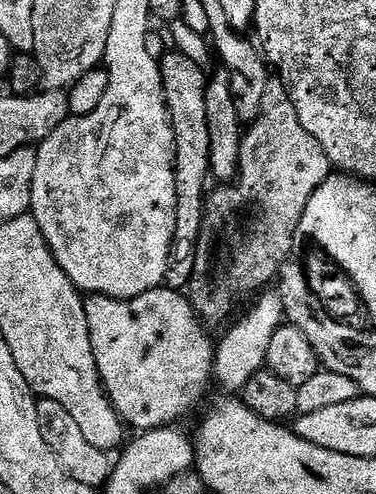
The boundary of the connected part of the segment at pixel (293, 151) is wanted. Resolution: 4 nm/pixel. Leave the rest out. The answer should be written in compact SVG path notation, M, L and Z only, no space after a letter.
M272 79L268 83L258 117L249 122L248 128L241 136L237 177L232 183L219 184L219 189L215 193L213 190L204 201L202 233L210 233L211 239L214 240L214 278L211 279L210 285L202 289L201 276L196 275L188 286L191 307L210 327L220 324L233 311L234 297L242 297L245 293L257 294L269 286L266 285L269 281L271 284L277 278L281 266L295 252L296 227L302 225L304 207L308 207L308 199L312 199L314 192L332 173L324 147L320 147L320 143L316 143L316 139L312 139L312 135L304 131L290 93L281 80Z

